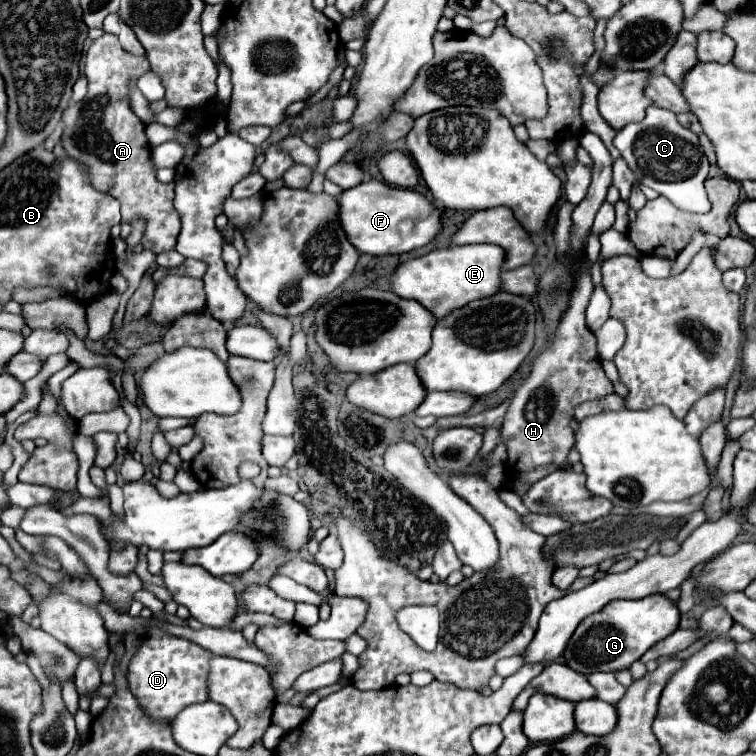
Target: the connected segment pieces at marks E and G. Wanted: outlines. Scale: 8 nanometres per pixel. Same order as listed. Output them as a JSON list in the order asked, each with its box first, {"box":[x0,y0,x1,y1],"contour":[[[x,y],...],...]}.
[{"box":[392,244,506,320],"contour":[[[494,244],[448,246],[432,250],[426,256],[412,258],[396,268],[392,274],[392,290],[402,298],[412,298],[424,308],[432,310],[438,320],[446,318],[452,310],[466,306],[472,300],[488,298],[500,290],[500,274],[506,252]]]},{"box":[564,594,678,674],"contour":[[[652,594],[642,600],[614,600],[598,614],[580,622],[564,650],[566,664],[580,674],[618,672],[630,668],[630,664],[636,662],[648,648],[672,634],[678,628],[678,622],[678,606],[664,594]]]}]

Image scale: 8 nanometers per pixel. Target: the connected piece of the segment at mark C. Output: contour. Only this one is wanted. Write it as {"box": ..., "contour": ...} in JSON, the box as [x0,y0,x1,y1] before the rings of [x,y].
{"box":[614,106,710,206],"contour":[[[650,106],[642,122],[628,124],[616,134],[614,146],[620,150],[640,184],[656,190],[662,196],[668,196],[672,204],[692,206],[706,198],[704,180],[710,166],[708,158],[698,144],[698,136],[680,126],[674,112],[660,106]]]}

